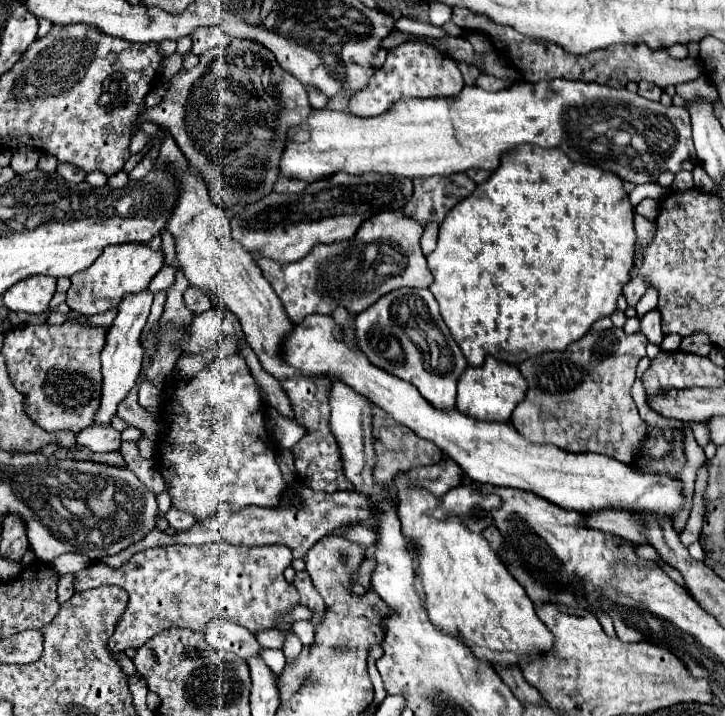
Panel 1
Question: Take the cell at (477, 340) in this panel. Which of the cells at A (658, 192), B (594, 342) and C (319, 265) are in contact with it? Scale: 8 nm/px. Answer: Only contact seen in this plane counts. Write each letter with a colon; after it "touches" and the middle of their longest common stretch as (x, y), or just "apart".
A: touches (630, 201)
B: touches (553, 350)
C: touches (429, 272)

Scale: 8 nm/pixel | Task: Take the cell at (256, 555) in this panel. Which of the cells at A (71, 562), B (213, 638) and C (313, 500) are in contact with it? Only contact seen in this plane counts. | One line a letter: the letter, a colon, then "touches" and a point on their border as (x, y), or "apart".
A: touches (82, 568)
B: touches (231, 622)
C: touches (197, 545)

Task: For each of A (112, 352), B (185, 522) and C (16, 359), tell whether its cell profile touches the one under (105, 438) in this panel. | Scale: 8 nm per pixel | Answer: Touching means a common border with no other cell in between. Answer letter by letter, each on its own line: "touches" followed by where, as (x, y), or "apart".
A: touches (101, 423)
B: apart
C: touches (85, 428)

